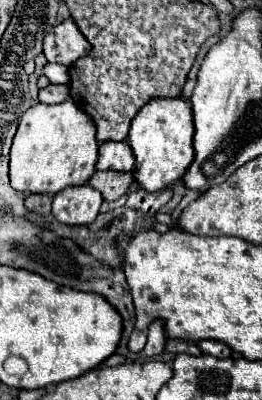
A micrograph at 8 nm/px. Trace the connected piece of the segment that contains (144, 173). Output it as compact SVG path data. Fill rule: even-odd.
M182 96L166 100L150 100L138 110L130 126L128 144L136 156L134 178L140 182L144 190L160 192L162 188L182 178L186 166L190 166L190 160L194 160L192 134L194 134L192 108L190 102Z

